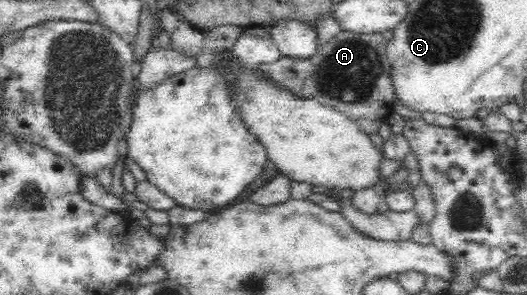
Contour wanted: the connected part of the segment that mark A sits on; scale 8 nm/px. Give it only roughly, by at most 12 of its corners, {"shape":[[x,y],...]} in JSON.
{"shape":[[382,34],[245,68],[378,133],[395,112]]}

